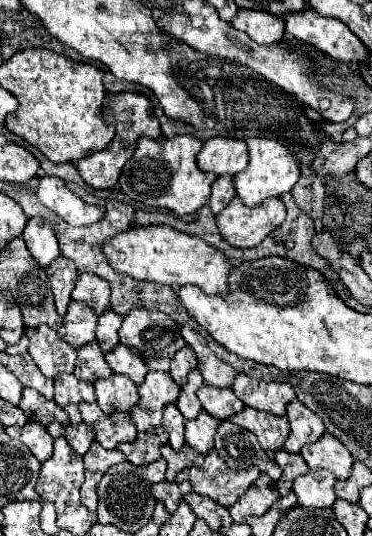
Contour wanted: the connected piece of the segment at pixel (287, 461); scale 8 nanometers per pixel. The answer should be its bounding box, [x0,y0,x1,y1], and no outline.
[274,449,310,495]

